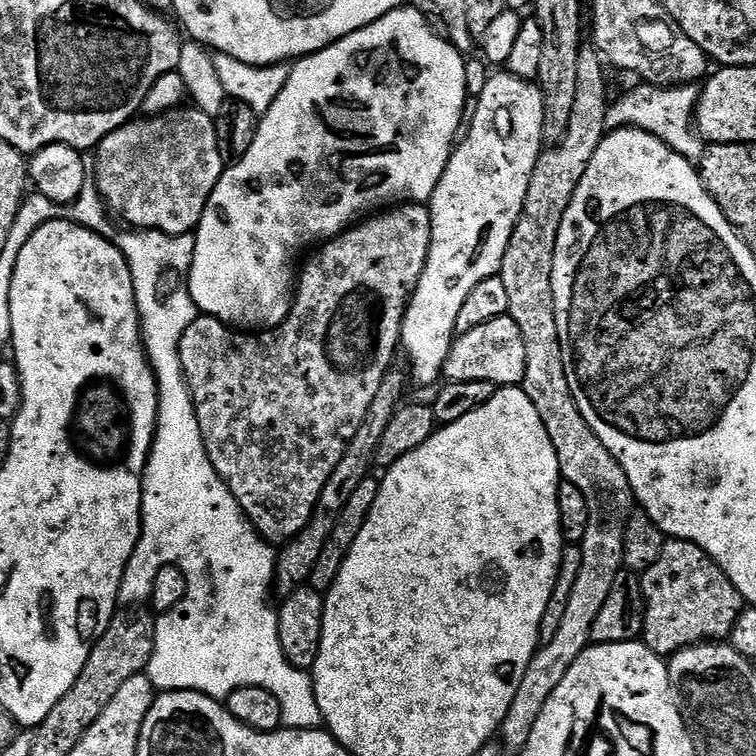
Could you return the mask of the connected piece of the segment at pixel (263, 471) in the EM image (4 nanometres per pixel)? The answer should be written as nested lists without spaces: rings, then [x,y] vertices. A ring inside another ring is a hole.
[[[404,202],[399,206],[389,207],[387,210],[377,211],[367,218],[361,219],[355,226],[343,231],[339,236],[321,243],[315,249],[316,253],[303,261],[298,272],[298,283],[294,289],[292,309],[287,318],[276,328],[267,330],[237,330],[216,320],[213,316],[197,315],[196,321],[182,334],[180,343],[180,357],[182,370],[188,389],[192,391],[192,401],[198,414],[198,426],[202,430],[202,438],[206,446],[206,454],[218,470],[222,482],[234,494],[238,506],[246,514],[246,518],[256,527],[256,532],[273,546],[283,546],[293,540],[298,533],[310,522],[316,509],[318,494],[322,494],[322,486],[334,474],[334,466],[342,462],[342,454],[346,454],[346,446],[358,434],[358,426],[362,426],[362,418],[366,418],[366,410],[370,410],[370,402],[378,395],[378,390],[386,378],[386,374],[393,367],[392,359],[401,347],[400,331],[404,315],[408,309],[408,300],[416,288],[418,278],[426,264],[430,250],[430,234],[432,233],[432,214],[423,203]]]

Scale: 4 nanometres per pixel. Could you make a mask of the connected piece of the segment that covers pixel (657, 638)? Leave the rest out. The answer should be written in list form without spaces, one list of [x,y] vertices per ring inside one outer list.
[[[665,539],[658,562],[654,562],[654,566],[645,570],[640,585],[644,591],[643,643],[665,658],[671,657],[672,653],[678,650],[689,648],[691,644],[727,641],[732,635],[734,622],[738,622],[741,612],[746,607],[743,597],[731,584],[730,578],[707,553],[690,540]]]

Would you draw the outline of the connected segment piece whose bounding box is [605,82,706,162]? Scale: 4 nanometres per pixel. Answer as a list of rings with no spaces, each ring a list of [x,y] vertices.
[[[643,82],[637,85],[609,105],[605,119],[608,132],[620,128],[638,128],[658,137],[660,141],[670,146],[674,154],[682,154],[682,158],[693,162],[703,158],[706,144],[694,131],[699,87],[694,84],[682,84],[664,88]]]

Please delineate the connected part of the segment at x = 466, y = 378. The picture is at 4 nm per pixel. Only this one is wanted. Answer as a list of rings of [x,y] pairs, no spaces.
[[[499,316],[482,326],[474,326],[466,334],[456,336],[452,349],[444,363],[443,379],[448,382],[490,382],[501,388],[511,388],[524,383],[526,374],[526,342],[522,342],[522,330],[518,330],[518,322],[512,316]]]

